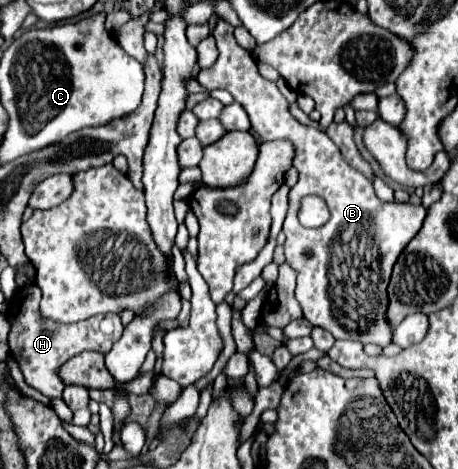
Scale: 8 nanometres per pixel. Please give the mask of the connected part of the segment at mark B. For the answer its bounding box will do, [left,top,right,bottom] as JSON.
[196,18,426,346]

